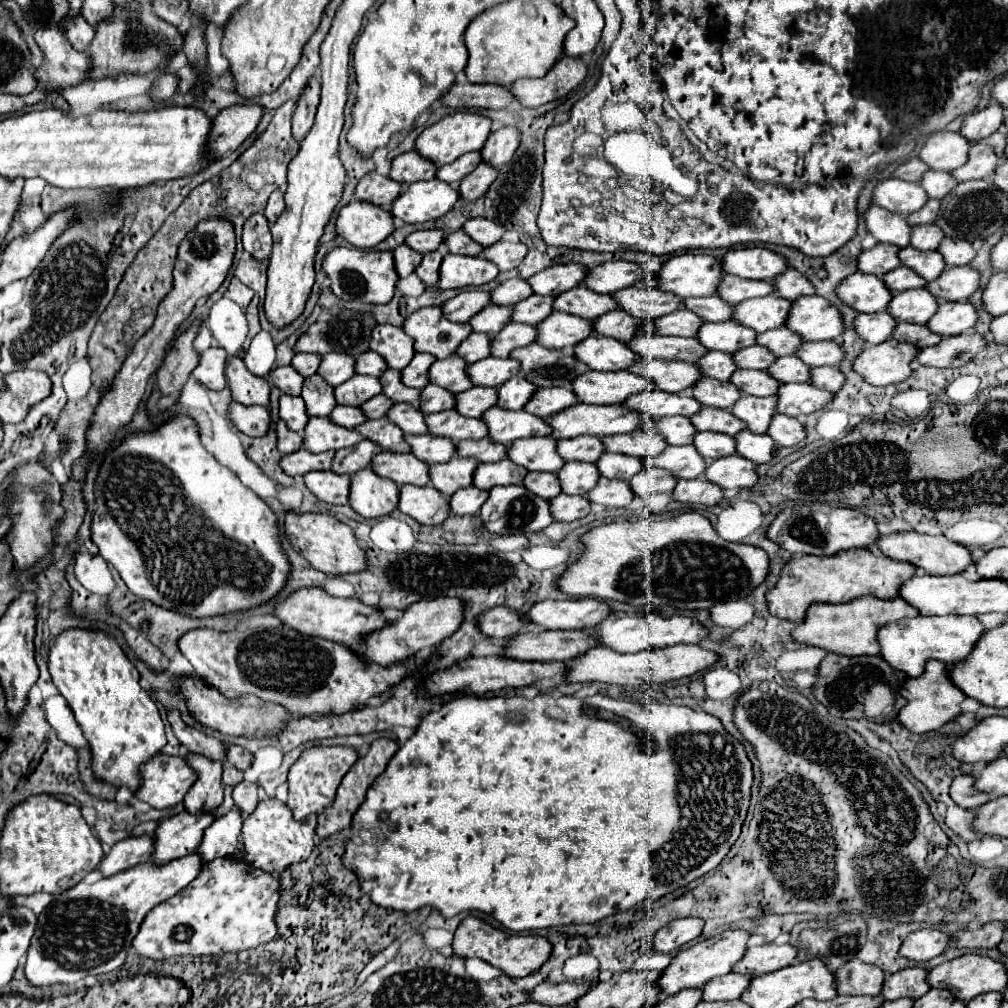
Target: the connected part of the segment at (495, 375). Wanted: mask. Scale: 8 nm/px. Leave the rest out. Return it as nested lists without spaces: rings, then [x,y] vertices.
[[[489,356],[487,360],[479,360],[475,364],[469,364],[467,374],[471,376],[471,382],[475,386],[499,388],[503,382],[507,382],[519,370],[521,370],[521,364],[515,358]]]

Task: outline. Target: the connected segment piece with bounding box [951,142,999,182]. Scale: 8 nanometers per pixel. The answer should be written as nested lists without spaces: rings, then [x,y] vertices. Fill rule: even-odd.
[[[977,142],[971,148],[969,162],[965,166],[957,168],[951,174],[959,182],[967,182],[967,180],[991,180],[995,168],[997,168],[997,162],[999,162],[999,158],[997,158],[993,146],[989,146],[985,142]]]

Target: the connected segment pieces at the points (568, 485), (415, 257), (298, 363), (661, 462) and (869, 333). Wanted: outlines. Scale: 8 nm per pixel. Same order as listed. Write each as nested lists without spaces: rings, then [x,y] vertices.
[[[565,462],[557,476],[565,494],[587,494],[601,478],[593,462]]]
[[[407,244],[397,246],[395,252],[393,252],[393,256],[395,256],[395,268],[397,268],[399,278],[407,278],[409,274],[413,274],[415,268],[419,266],[419,262],[423,260],[423,254],[415,252]]]
[[[295,354],[293,362],[291,362],[291,366],[305,378],[317,374],[319,364],[321,364],[321,356],[317,356],[317,354]]]
[[[669,446],[667,452],[655,458],[645,458],[645,466],[659,466],[671,470],[675,478],[701,478],[707,470],[703,456],[693,446]]]
[[[875,312],[875,314],[859,314],[855,320],[855,328],[859,336],[869,344],[881,344],[883,340],[893,336],[897,320],[889,312]]]

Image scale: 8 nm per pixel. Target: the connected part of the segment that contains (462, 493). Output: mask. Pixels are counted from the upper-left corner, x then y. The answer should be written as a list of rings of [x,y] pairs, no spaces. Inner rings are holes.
[[[475,486],[461,488],[449,500],[451,512],[453,514],[459,514],[459,516],[463,516],[463,514],[477,514],[481,510],[481,506],[485,504],[487,498],[489,498],[489,492],[487,490],[479,490]]]

